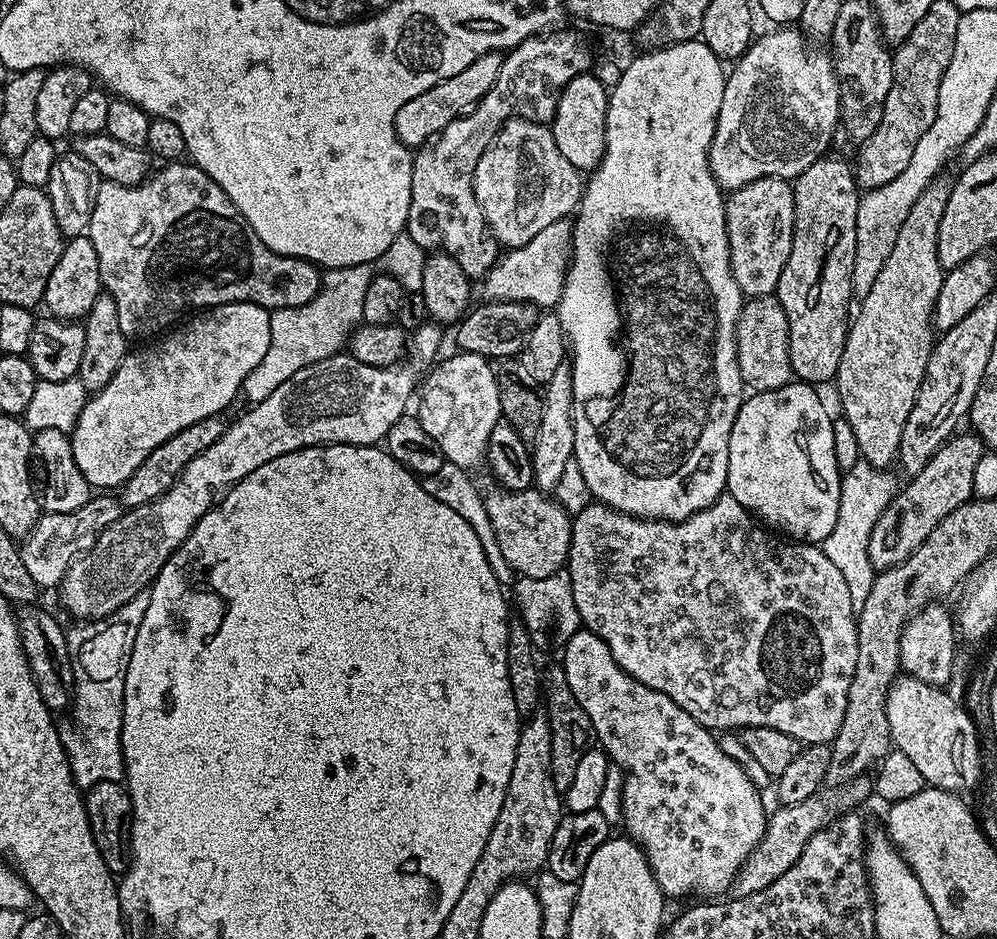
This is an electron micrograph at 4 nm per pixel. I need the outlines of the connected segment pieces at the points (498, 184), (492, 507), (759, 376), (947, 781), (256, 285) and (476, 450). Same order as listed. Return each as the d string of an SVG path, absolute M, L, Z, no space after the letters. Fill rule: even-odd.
M515 116L502 125L500 133L492 139L492 147L478 158L478 166L474 170L474 194L478 198L478 206L482 206L484 221L497 241L505 249L521 248L534 238L534 234L546 230L550 222L558 222L575 213L582 195L582 173L562 158L548 124Z
M535 487L520 492L495 490L483 493L486 514L490 514L490 526L494 526L494 538L502 549L502 558L510 562L517 577L546 578L563 569L568 562L572 516L553 498Z
M775 295L745 299L736 327L736 357L745 389L752 392L769 392L793 383L790 326L786 322L786 310L782 310Z
M907 674L896 677L887 698L886 720L890 722L890 734L895 751L906 754L910 762L922 773L925 785L941 788L947 792L968 794L980 780L980 740L977 727L963 703L952 697L948 690L935 688Z
M165 163L161 167L164 168L161 172L159 170L153 171L148 179L134 186L122 186L118 182L110 182L109 180L100 180L97 183L94 210L90 214L86 235L90 242L94 242L94 250L98 250L100 282L106 295L114 298L114 306L118 306L118 322L122 326L122 334L129 338L152 335L152 337L155 337L157 334L163 333L169 326L175 325L177 323L175 320L187 308L192 307L196 307L196 310L207 310L217 308L220 304L250 302L269 310L275 310L277 308L293 308L294 306L309 304L320 289L321 269L317 265L311 264L309 260L303 260L297 256L283 256L274 250L270 250L270 246L266 246L266 242L262 242L262 238L258 238L258 234L254 234L254 230L249 228L246 218L242 218L242 214L234 206L234 202L230 202L230 198L226 198L222 186L218 186L218 182L211 180L201 168L196 167L195 163L184 163Z
M457 351L455 355L449 360L441 359L425 380L423 377L418 388L420 405L414 408L414 415L422 430L426 430L430 438L434 438L447 463L465 470L473 470L472 468L478 467L479 464L481 467L490 434L494 426L501 423L502 388L501 385L496 385L496 376L488 365L491 364L489 357L461 351Z

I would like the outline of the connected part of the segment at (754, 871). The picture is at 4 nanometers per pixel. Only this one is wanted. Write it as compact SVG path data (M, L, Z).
M863 775L845 784L821 790L806 802L777 807L777 812L773 811L769 815L768 825L762 834L762 842L758 842L758 846L750 854L750 858L746 858L746 862L738 870L736 881L732 883L730 889L731 895L733 897L749 896L758 890L766 890L766 886L770 886L770 882L782 878L782 874L786 874L786 870L790 870L790 866L794 866L794 862L798 862L798 858L802 858L802 850L806 850L806 842L810 842L810 838L814 838L814 834L818 834L818 830L834 823L837 816L859 809L861 807L859 804L868 795L871 797L873 792L873 781L867 775Z

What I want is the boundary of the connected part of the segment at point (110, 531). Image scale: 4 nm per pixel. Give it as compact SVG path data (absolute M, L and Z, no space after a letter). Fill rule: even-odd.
M337 354L319 360L313 364L307 364L302 370L298 370L294 374L294 378L286 378L286 382L282 382L282 386L278 386L278 390L274 390L274 394L270 394L270 398L266 398L262 402L251 405L233 424L229 423L225 427L222 438L218 438L218 442L214 442L214 446L206 446L204 452L200 452L189 462L182 470L182 474L176 483L165 496L158 497L154 502L143 504L137 508L129 508L125 511L107 530L100 534L96 539L96 544L90 551L78 557L70 566L70 570L64 575L64 580L58 585L58 593L64 599L64 604L68 607L68 612L72 616L80 616L76 618L87 618L88 620L98 620L101 616L108 616L114 610L118 610L122 606L126 606L126 602L133 600L137 594L145 591L156 579L157 572L162 570L162 566L171 556L178 550L178 546L182 546L182 542L190 533L192 527L200 521L202 514L206 514L216 503L217 499L224 495L228 489L234 487L242 478L246 478L246 474L250 474L254 470L258 470L258 466L262 466L262 462L270 462L270 458L282 458L282 454L290 454L299 448L318 448L325 444L371 444L379 445L381 441L387 437L389 430L394 426L394 422L398 422L409 411L408 399L413 399L414 393L418 388L418 376L416 380L416 368L407 362L401 363L399 367L379 368L378 366L370 366L366 362L358 362L351 354Z

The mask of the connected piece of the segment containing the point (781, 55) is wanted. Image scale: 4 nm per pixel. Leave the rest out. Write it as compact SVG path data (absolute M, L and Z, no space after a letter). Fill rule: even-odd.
M780 26L775 30L768 31L772 32L766 33L765 36L757 35L753 39L752 43L748 45L748 49L744 51L744 55L731 65L724 81L722 110L718 110L718 122L708 151L710 170L720 184L721 189L724 190L735 190L754 182L758 178L766 178L767 176L780 176L783 180L791 181L793 178L800 176L802 170L806 170L806 166L810 166L829 151L828 143L830 145L833 143L836 129L840 126L840 80L836 76L836 66L831 55L827 51L819 52L818 49L811 48L811 46L816 46L809 43L799 27Z

